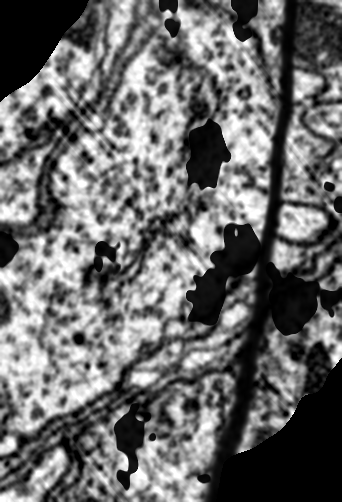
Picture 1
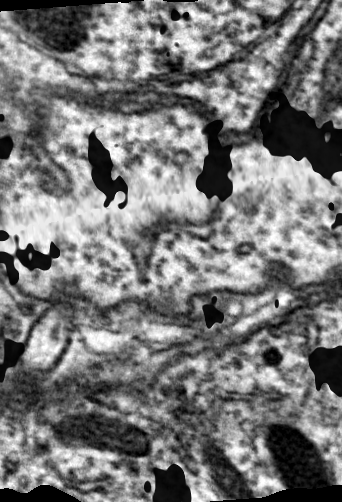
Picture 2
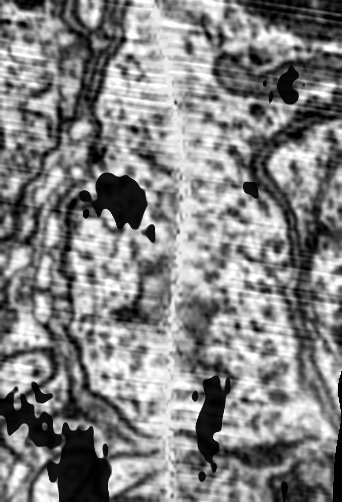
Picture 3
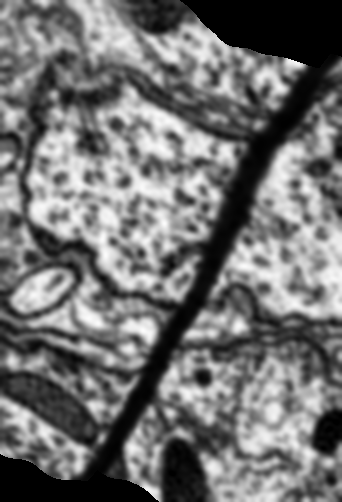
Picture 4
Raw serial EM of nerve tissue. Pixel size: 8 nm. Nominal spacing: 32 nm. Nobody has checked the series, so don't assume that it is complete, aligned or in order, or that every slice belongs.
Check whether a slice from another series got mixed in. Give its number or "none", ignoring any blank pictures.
none

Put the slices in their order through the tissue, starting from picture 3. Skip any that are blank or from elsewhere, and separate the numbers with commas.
3, 1, 2, 4

